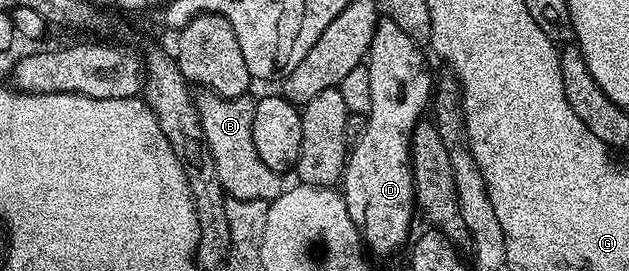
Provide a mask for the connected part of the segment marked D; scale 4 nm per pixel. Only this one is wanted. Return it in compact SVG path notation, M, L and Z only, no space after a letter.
M383 17L375 25L370 51L365 58L372 100L370 110L366 114L368 126L365 127L365 133L350 146L347 165L343 168L341 189L347 199L347 210L351 212L361 230L364 246L372 254L391 253L403 244L406 246L412 236L411 216L416 216L417 206L411 170L411 136L416 125L424 120L426 113L423 112L426 109L428 112L433 101L431 73L427 70L427 61L420 49L420 44L410 39L401 27L397 27L397 23L389 17Z

